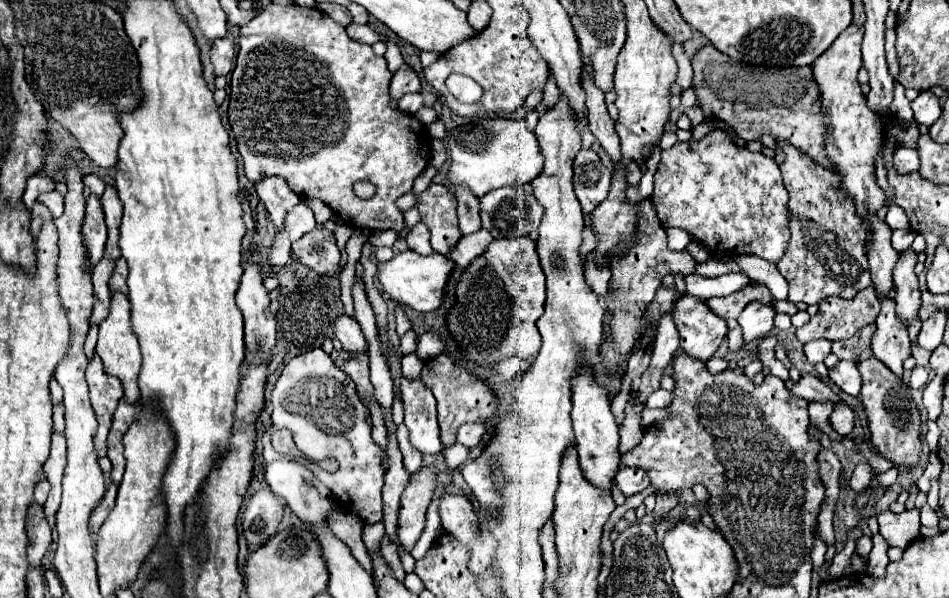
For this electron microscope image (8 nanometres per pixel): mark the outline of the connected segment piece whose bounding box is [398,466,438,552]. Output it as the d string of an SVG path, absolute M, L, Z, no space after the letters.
M422 466L410 476L410 482L404 490L398 518L398 536L408 552L414 548L426 526L426 510L432 502L436 484L438 470L434 466Z

